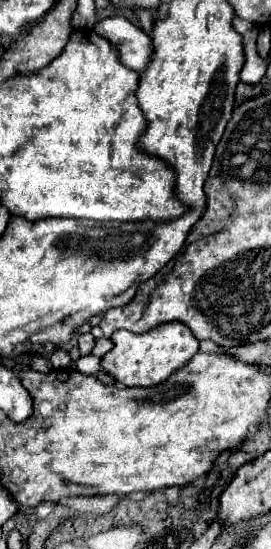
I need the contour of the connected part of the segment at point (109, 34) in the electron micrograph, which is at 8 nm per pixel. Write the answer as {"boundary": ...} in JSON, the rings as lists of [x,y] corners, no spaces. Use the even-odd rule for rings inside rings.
{"boundary":[[[112,16],[102,22],[96,22],[94,32],[102,38],[108,38],[120,50],[120,60],[136,72],[144,72],[152,60],[152,38],[124,16]]]}

